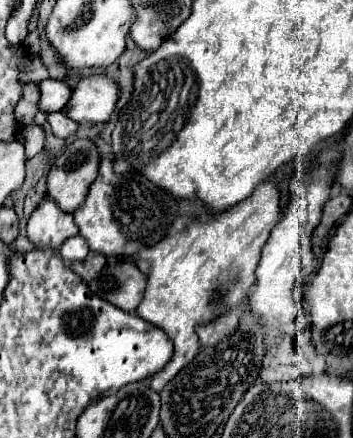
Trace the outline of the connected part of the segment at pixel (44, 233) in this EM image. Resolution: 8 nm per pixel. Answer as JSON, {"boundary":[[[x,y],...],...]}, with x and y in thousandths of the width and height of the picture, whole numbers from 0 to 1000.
{"boundary":[[[127,454],[110,463],[88,500],[76,505],[76,541],[99,559],[99,568],[144,568],[167,573],[167,564],[218,537],[218,518],[207,509],[207,491],[190,491],[156,473],[150,454]]]}

